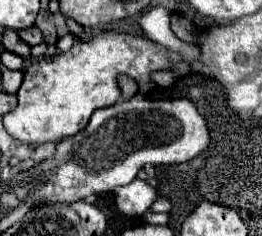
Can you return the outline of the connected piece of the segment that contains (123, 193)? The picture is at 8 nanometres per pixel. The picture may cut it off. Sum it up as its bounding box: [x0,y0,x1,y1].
[115,180,157,216]

